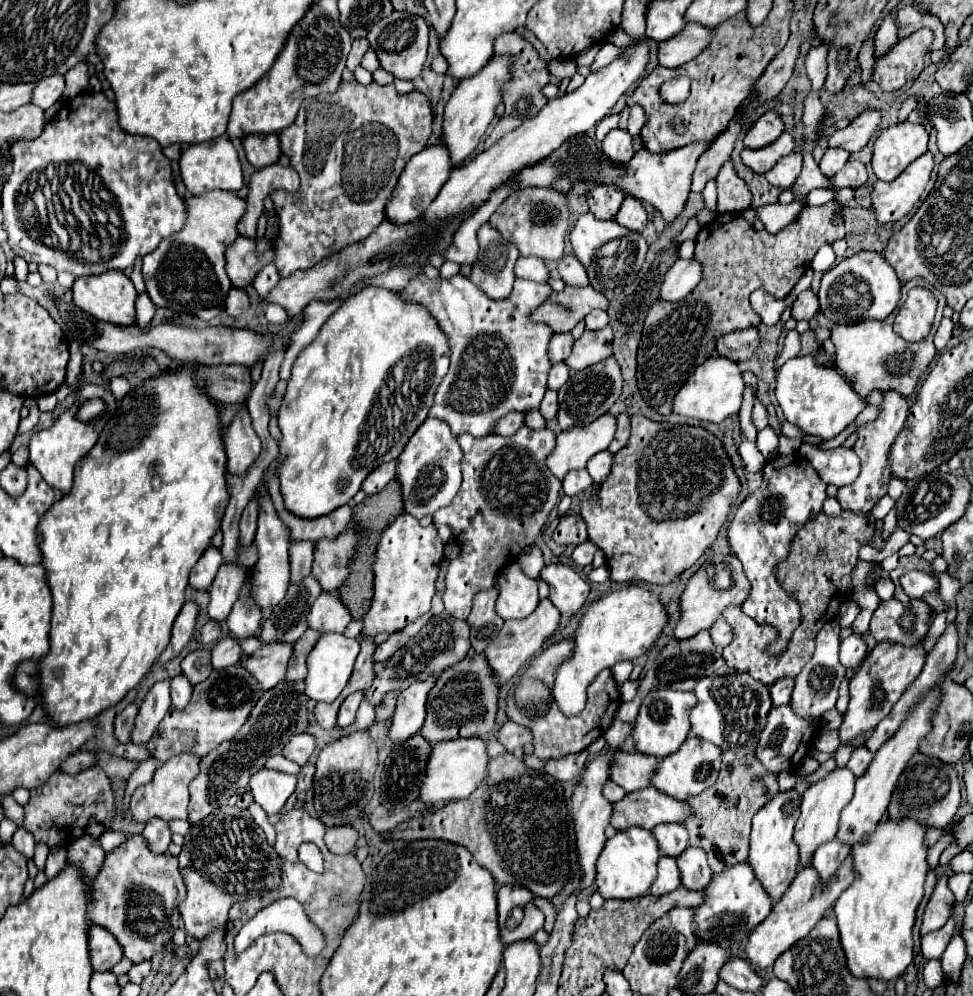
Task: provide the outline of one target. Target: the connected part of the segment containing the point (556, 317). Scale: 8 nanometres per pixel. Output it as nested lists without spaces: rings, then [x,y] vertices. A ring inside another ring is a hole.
[[[567,286],[563,292],[553,292],[549,302],[543,302],[531,318],[535,322],[545,322],[555,334],[569,332],[577,322],[581,322],[591,310],[609,308],[609,300],[603,294],[597,294],[593,286],[573,288]]]

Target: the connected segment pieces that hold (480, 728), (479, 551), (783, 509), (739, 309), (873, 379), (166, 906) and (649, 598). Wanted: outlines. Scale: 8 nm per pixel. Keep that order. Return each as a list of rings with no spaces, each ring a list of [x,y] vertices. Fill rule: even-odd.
[[[475,654],[473,658],[465,658],[451,668],[447,668],[439,678],[427,698],[427,718],[421,736],[429,742],[453,740],[465,736],[483,738],[495,728],[497,714],[497,692],[499,686],[489,670],[489,664],[483,654]]]
[[[521,426],[513,436],[497,436],[497,434],[487,434],[485,438],[473,438],[471,434],[461,434],[459,438],[459,446],[463,450],[463,482],[461,488],[457,492],[457,496],[453,498],[453,502],[445,508],[441,508],[439,512],[435,512],[433,522],[437,524],[447,524],[459,546],[461,546],[461,554],[459,558],[449,562],[449,572],[445,578],[445,610],[459,618],[465,620],[471,612],[471,600],[477,592],[481,590],[489,590],[495,586],[495,578],[499,574],[499,570],[511,562],[511,558],[517,558],[527,546],[531,546],[535,542],[535,538],[543,532],[547,520],[549,520],[549,512],[553,510],[553,506],[559,500],[559,490],[561,490],[561,482],[549,472],[545,458],[547,454],[553,450],[555,446],[555,434],[549,428],[541,428],[541,430],[533,430],[529,426]]]
[[[801,454],[775,456],[763,468],[763,484],[739,504],[727,528],[729,546],[741,560],[743,572],[751,582],[749,596],[741,608],[761,626],[773,626],[777,630],[777,638],[769,644],[769,656],[781,656],[787,650],[793,630],[801,622],[799,604],[779,586],[773,568],[789,554],[789,542],[797,530],[821,512],[823,500],[827,498],[825,488],[827,484]]]
[[[829,202],[821,206],[805,206],[801,214],[777,234],[771,234],[767,230],[761,230],[761,232],[753,230],[753,226],[749,226],[741,214],[717,214],[707,226],[701,228],[701,232],[695,238],[695,252],[693,252],[693,258],[703,268],[701,282],[681,302],[663,302],[663,300],[655,302],[643,324],[643,336],[637,350],[637,364],[639,364],[637,384],[641,390],[641,398],[655,412],[659,412],[661,416],[671,414],[671,406],[673,406],[673,398],[677,390],[685,384],[685,380],[693,374],[693,370],[713,354],[717,338],[733,330],[757,326],[761,322],[761,318],[753,312],[749,304],[749,294],[753,290],[761,288],[773,294],[775,298],[785,298],[793,290],[797,280],[803,276],[807,266],[811,264],[815,252],[825,242],[843,240],[845,228],[843,224],[833,224],[833,212],[835,212],[835,206]]]
[[[891,318],[887,320],[863,320],[849,326],[833,326],[831,340],[835,344],[835,368],[853,384],[853,390],[865,398],[873,390],[899,390],[901,396],[911,396],[935,358],[933,334],[919,342],[905,342],[891,328]]]
[[[139,834],[139,836],[125,840],[111,854],[105,854],[103,870],[99,872],[99,876],[95,878],[95,882],[91,886],[89,920],[103,926],[105,930],[109,930],[117,938],[117,942],[121,944],[123,956],[129,958],[133,964],[139,964],[143,960],[149,960],[153,954],[165,950],[167,942],[171,940],[173,932],[177,930],[177,924],[179,924],[177,904],[185,898],[185,894],[187,894],[187,890],[185,890],[183,878],[179,874],[177,860],[171,858],[169,854],[153,856],[149,846],[145,844],[143,836]]]
[[[627,586],[595,600],[581,616],[581,622],[573,634],[573,656],[559,666],[553,688],[553,696],[559,708],[569,716],[581,714],[587,700],[587,686],[591,686],[593,678],[597,678],[601,670],[613,668],[613,664],[621,660],[633,660],[637,656],[643,656],[659,638],[667,622],[669,616],[661,600],[641,586]]]

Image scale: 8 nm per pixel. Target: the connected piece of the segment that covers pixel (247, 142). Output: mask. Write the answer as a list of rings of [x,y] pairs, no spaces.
[[[249,134],[249,138],[243,140],[243,150],[257,170],[275,164],[281,154],[277,134]]]

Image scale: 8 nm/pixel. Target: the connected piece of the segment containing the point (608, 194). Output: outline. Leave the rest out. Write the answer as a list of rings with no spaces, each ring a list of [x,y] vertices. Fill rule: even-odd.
[[[599,184],[589,192],[589,212],[597,220],[611,220],[619,212],[623,198],[625,196],[617,186]]]

